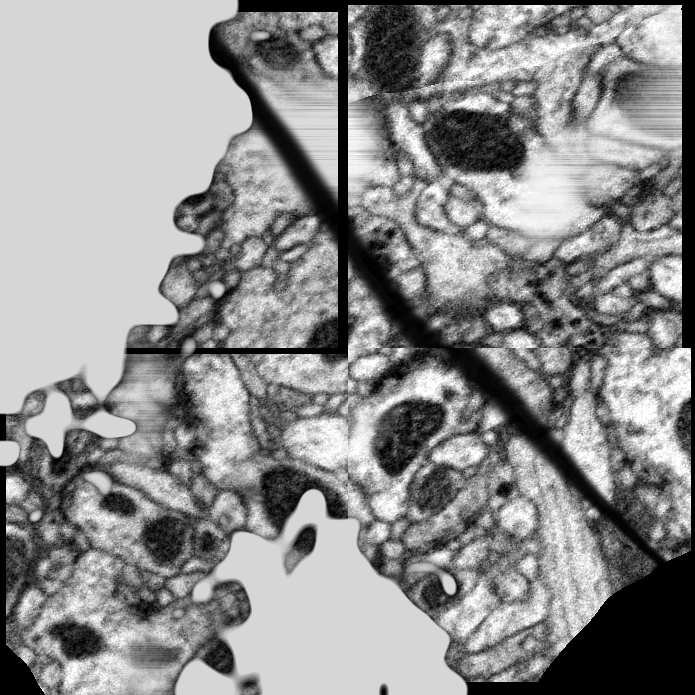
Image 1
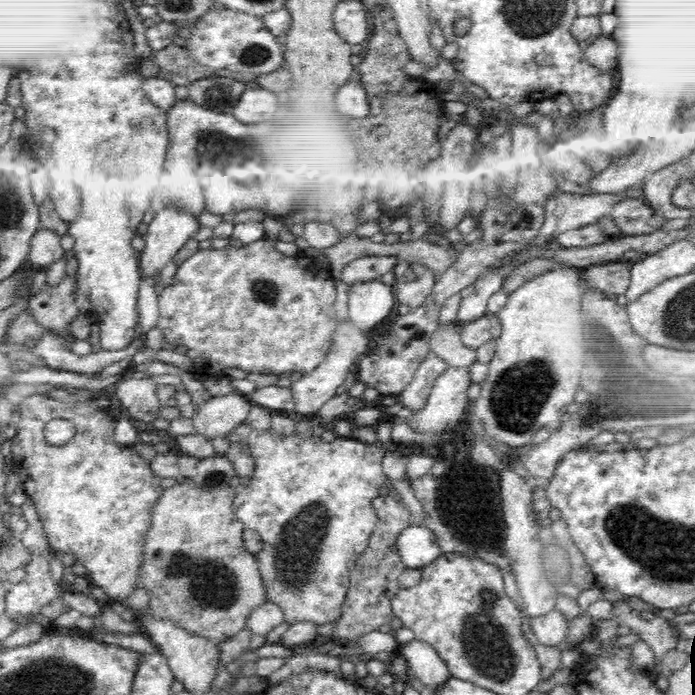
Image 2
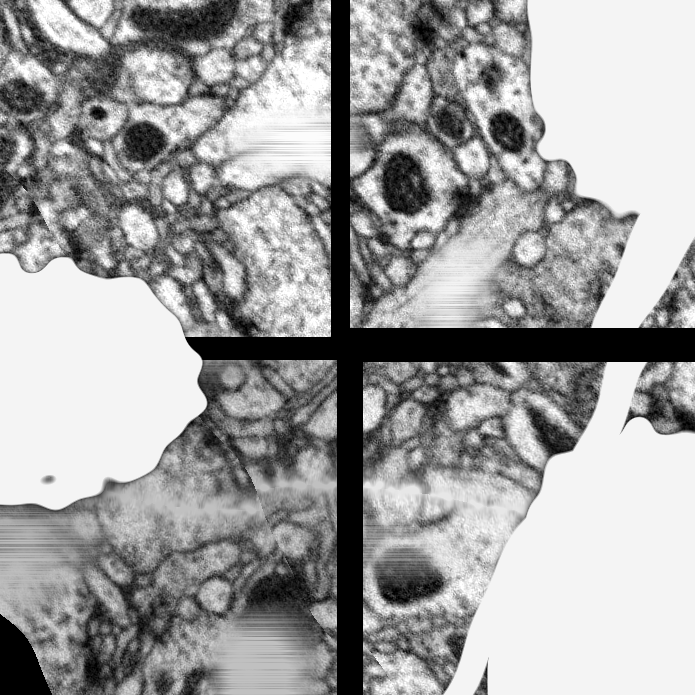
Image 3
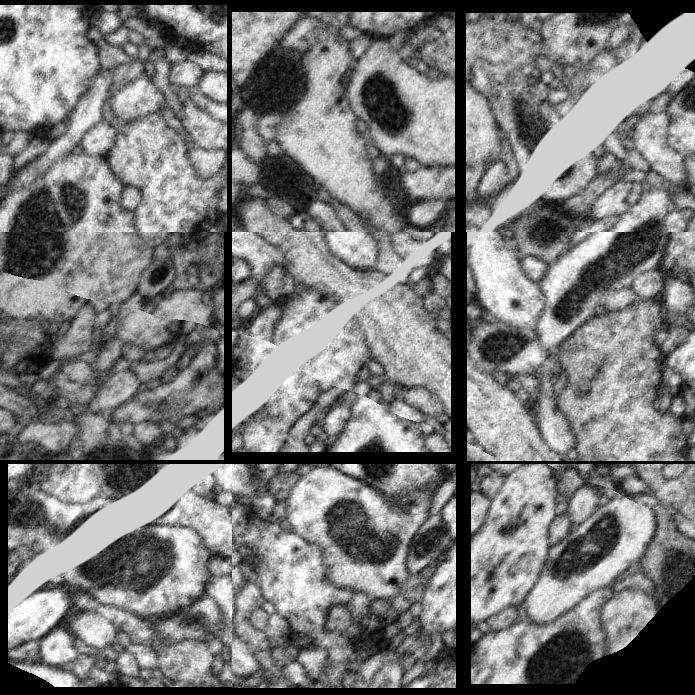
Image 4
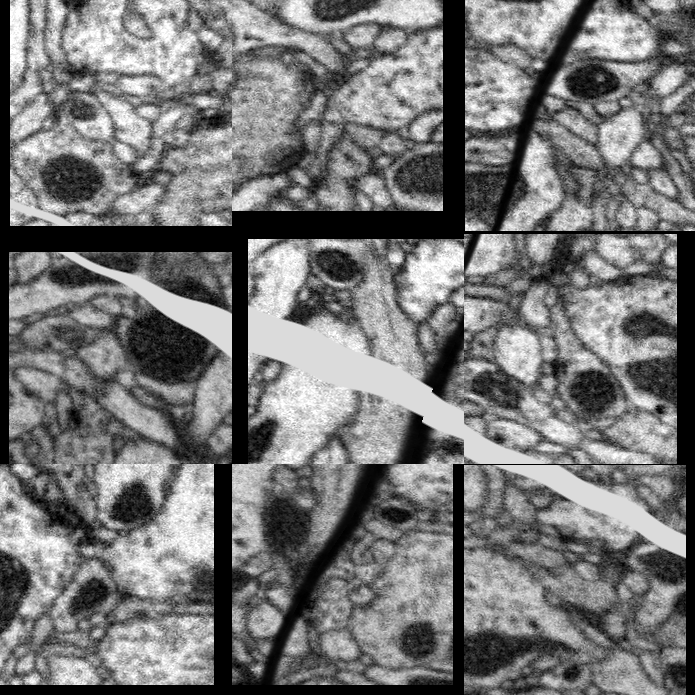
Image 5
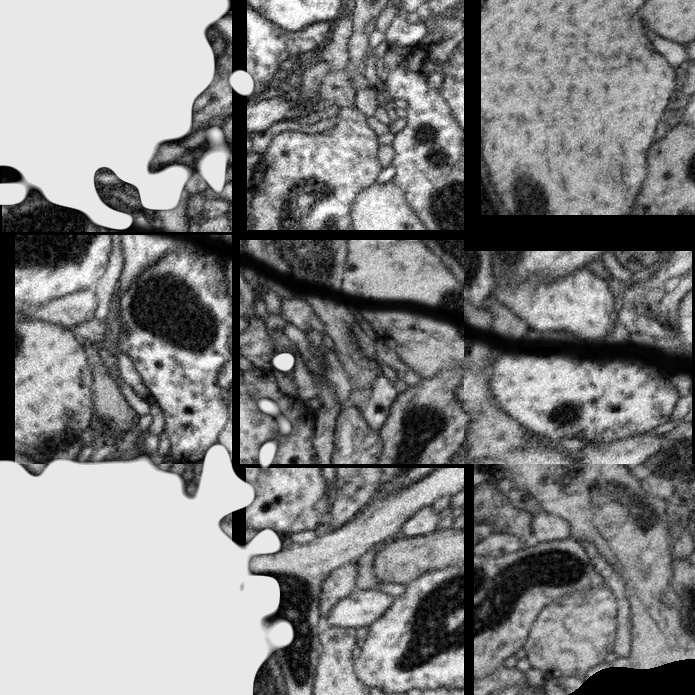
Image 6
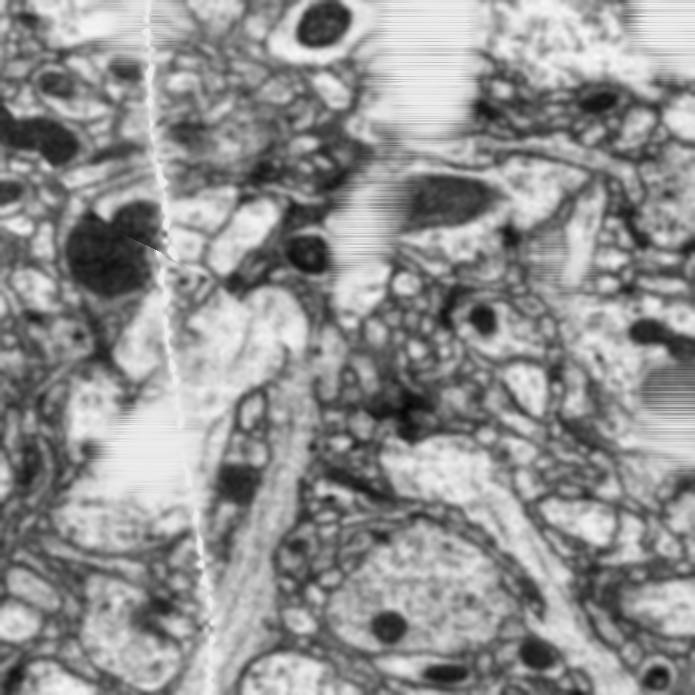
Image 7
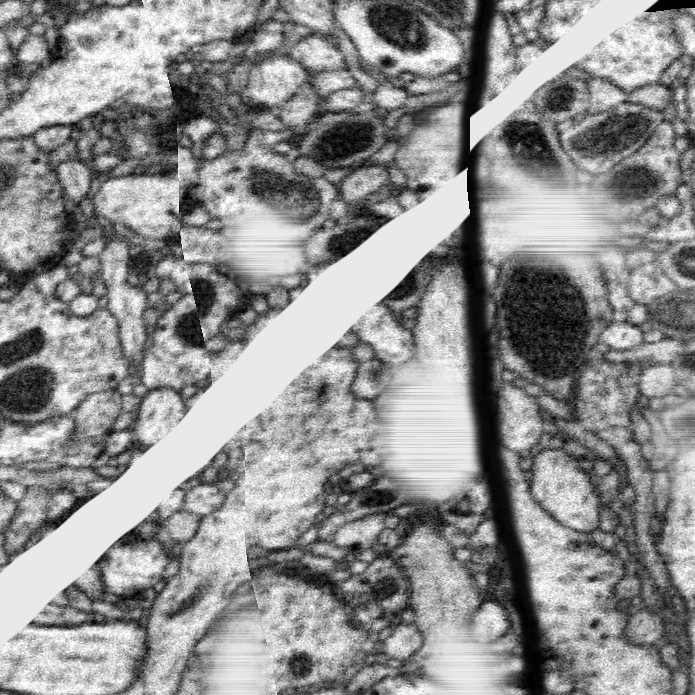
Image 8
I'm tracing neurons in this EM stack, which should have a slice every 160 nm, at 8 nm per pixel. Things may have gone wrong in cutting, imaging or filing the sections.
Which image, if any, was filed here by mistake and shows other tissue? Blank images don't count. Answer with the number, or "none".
6

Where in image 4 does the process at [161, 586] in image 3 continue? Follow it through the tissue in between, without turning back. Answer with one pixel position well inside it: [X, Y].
[214, 134]

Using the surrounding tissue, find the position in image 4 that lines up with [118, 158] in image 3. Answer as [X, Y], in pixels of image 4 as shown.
[89, 454]

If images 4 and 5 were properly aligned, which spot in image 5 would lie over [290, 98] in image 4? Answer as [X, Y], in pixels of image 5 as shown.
[203, 560]

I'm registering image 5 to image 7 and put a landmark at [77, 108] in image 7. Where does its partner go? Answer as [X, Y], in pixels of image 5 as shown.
[108, 139]

